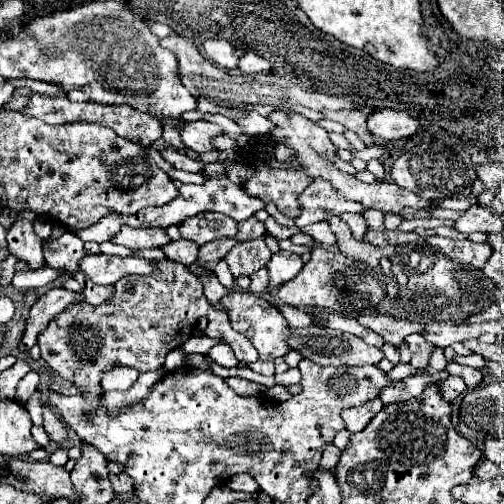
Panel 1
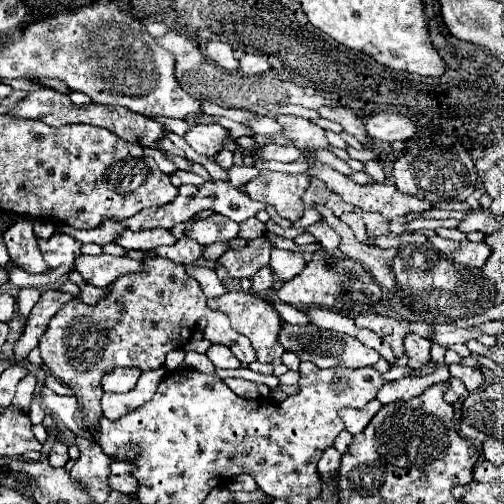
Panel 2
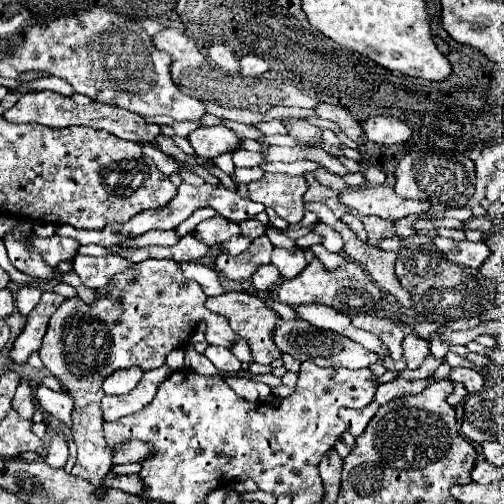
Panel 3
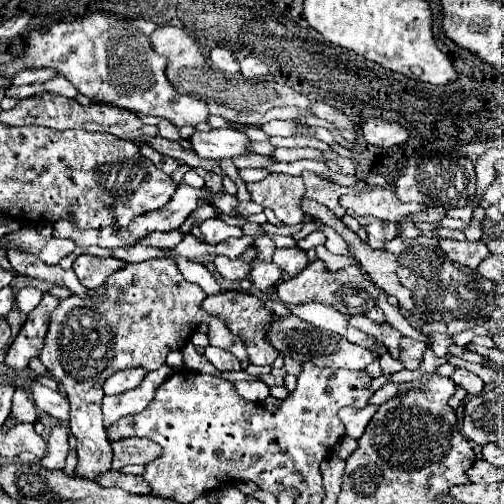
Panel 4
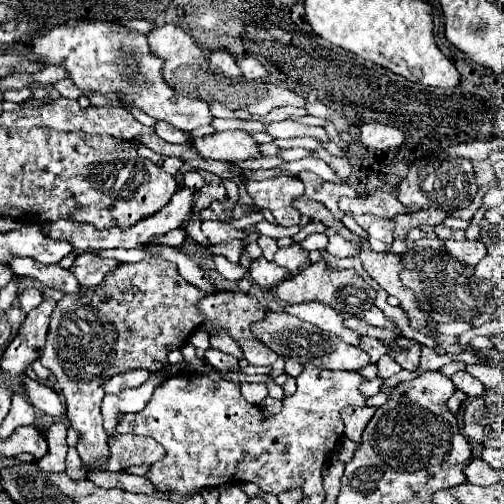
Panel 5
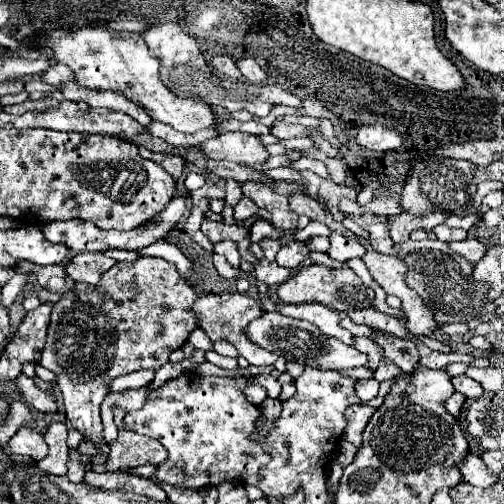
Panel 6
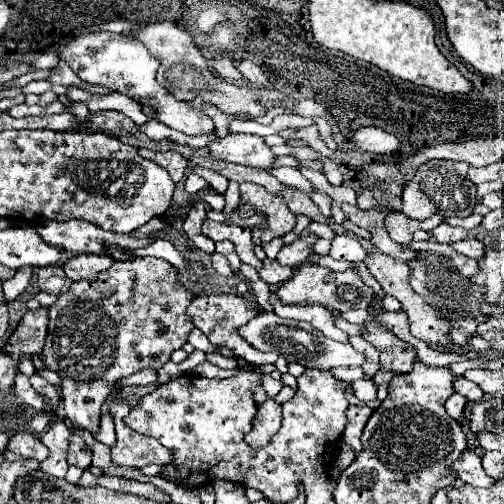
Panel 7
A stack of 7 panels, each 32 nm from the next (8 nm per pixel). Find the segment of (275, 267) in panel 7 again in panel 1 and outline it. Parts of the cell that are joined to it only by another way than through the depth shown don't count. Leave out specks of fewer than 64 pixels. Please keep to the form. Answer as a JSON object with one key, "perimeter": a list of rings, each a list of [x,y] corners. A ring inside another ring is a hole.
{"perimeter":[[[262,268],[262,270],[258,270],[256,274],[252,274],[252,284],[250,284],[250,292],[254,292],[254,294],[260,294],[260,292],[264,292],[266,288],[268,288],[268,282],[270,282],[270,276],[268,276],[268,270],[266,268]]]}

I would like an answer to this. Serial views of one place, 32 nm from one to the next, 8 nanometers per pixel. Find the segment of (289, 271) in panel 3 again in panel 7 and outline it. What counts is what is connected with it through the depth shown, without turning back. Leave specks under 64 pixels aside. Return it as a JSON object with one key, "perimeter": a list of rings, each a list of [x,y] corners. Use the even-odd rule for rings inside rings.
{"perimeter":[[[316,234],[298,238],[298,240],[294,240],[292,244],[284,246],[284,248],[280,250],[280,254],[278,254],[276,260],[278,260],[280,264],[284,264],[284,266],[292,266],[292,268],[302,266],[302,264],[308,260],[308,256],[312,254],[312,246],[314,246],[316,240],[318,240]]]}

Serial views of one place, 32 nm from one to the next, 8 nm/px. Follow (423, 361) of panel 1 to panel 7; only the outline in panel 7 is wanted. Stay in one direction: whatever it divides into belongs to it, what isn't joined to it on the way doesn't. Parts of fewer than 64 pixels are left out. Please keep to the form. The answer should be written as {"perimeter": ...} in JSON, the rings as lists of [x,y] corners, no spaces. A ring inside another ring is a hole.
{"perimeter":[[[366,320],[360,324],[364,328],[362,338],[380,350],[380,370],[394,374],[406,374],[412,370],[416,352],[410,344],[396,338],[388,328],[380,326],[376,320]]]}

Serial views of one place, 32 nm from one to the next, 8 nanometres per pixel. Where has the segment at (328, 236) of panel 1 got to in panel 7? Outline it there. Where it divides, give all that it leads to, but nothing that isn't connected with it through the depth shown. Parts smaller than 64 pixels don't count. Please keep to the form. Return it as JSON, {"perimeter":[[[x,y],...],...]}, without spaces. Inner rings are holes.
{"perimeter":[[[336,236],[332,242],[330,256],[334,260],[348,260],[348,262],[362,262],[366,256],[366,250],[348,236]]]}

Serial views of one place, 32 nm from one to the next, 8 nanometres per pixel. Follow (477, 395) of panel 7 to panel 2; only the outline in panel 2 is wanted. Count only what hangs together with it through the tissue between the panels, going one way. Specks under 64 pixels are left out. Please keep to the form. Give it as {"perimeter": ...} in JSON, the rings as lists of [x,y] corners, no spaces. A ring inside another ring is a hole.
{"perimeter":[[[450,366],[450,376],[462,380],[470,392],[482,388],[482,384],[484,384],[482,372],[478,368],[470,368],[470,366]]]}

